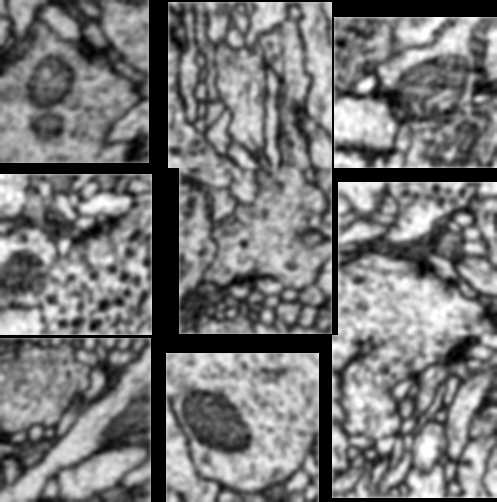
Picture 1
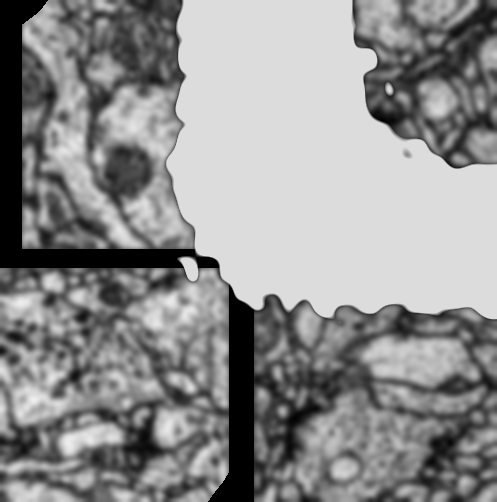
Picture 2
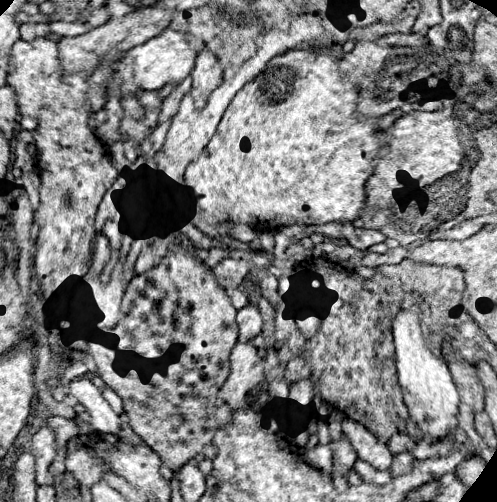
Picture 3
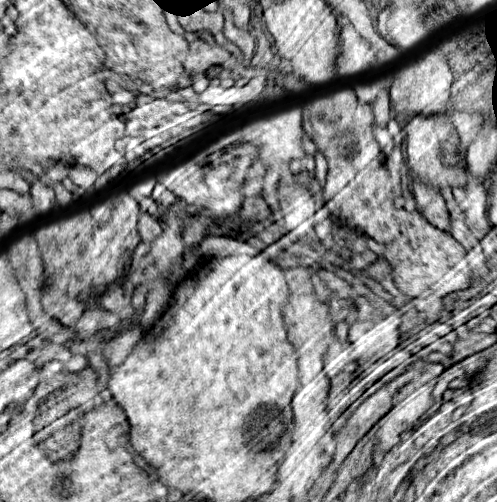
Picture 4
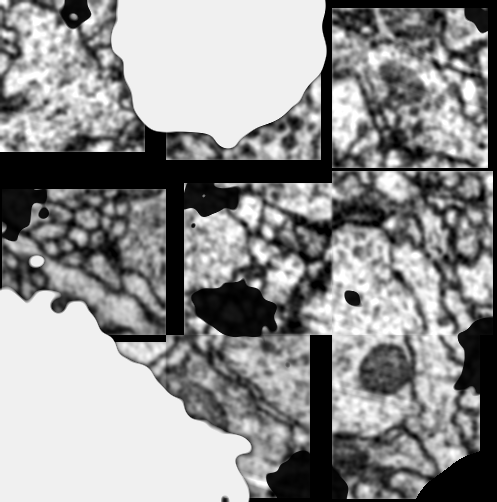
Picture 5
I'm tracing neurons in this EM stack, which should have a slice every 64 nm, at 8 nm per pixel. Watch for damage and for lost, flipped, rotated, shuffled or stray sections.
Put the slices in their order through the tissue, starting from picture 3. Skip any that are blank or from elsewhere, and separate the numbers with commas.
3, 2, 4, 5, 1

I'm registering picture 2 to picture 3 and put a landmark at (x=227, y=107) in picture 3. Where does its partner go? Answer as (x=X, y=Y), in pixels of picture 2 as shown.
(x=140, y=236)

